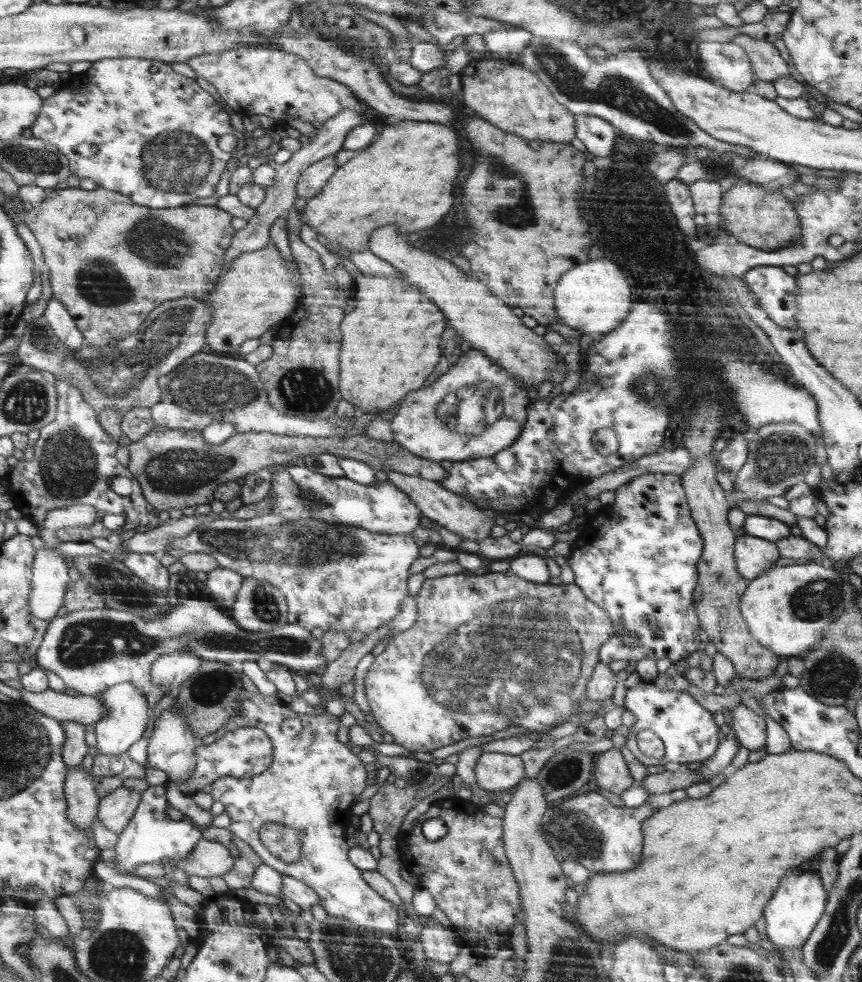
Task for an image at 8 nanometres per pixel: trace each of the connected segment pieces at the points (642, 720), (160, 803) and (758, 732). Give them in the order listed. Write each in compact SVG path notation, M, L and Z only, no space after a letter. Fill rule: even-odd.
M654 682L644 686L634 686L626 691L624 708L636 717L636 723L629 728L625 748L646 766L665 765L668 762L679 762L683 767L686 763L705 761L720 748L718 726L714 724L714 716L686 690L660 690ZM650 730L662 739L666 754L662 758L647 758L637 747L636 736L640 731Z
M167 783L151 786L143 794L142 805L133 817L132 823L119 835L119 842L114 848L117 853L117 871L121 874L132 874L140 864L160 863L164 858L186 860L196 850L204 838L204 829L192 821L182 819L174 822L166 817L170 806Z
M745 705L738 706L731 712L733 722L732 735L738 740L740 746L749 751L761 750L766 746L766 721L749 710Z

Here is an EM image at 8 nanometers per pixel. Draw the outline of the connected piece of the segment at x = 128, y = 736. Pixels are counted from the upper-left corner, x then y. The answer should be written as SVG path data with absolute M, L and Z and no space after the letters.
M123 683L110 688L100 698L111 708L109 716L96 725L96 732L99 737L99 750L106 755L121 756L128 753L128 750L136 745L142 737L147 735L148 720L148 700L146 700L147 690L139 690L131 683Z

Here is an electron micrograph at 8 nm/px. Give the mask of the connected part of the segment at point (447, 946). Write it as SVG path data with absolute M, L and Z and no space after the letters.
M432 918L420 931L420 942L428 959L442 964L449 964L456 959L460 947L453 934Z

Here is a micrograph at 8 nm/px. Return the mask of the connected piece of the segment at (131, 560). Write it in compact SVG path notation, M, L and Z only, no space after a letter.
M126 553L123 563L129 566L138 577L142 577L148 584L152 584L153 588L168 592L171 586L175 585L170 583L172 574L160 559L158 554L130 553L128 555Z

